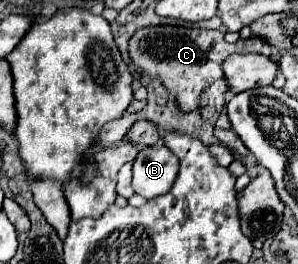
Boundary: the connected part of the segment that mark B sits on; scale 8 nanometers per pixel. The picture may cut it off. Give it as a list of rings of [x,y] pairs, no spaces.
[[[145,146],[133,160],[133,190],[155,198],[171,190],[179,172],[177,156],[165,146]]]

